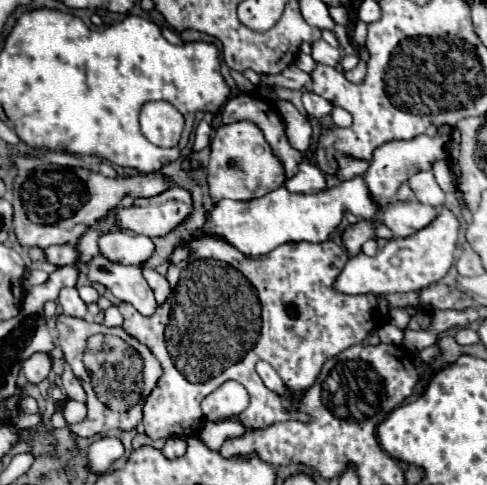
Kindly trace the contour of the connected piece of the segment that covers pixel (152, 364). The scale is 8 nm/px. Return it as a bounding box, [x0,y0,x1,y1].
[117,327,162,396]

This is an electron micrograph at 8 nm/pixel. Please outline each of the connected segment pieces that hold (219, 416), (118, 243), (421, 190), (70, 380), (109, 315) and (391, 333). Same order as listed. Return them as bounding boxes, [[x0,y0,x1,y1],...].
[[202,382,248,420],[98,230,154,264],[408,172,444,208],[62,368,86,402],[104,306,122,326],[376,324,404,344]]

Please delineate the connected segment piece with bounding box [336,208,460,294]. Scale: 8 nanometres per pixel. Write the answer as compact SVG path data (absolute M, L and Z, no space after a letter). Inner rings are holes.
M442 208L436 220L414 236L388 240L376 256L366 256L364 252L352 256L336 280L336 290L344 294L390 294L414 292L440 282L454 262L458 228L456 216L448 208Z

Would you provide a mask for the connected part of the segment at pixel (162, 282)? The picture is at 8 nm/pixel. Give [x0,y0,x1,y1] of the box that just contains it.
[144,268,172,306]

